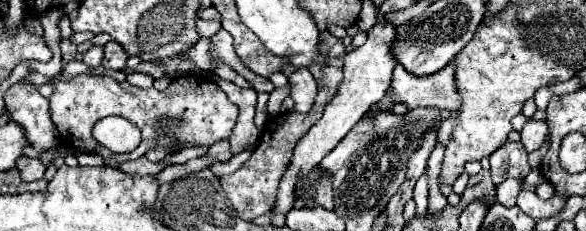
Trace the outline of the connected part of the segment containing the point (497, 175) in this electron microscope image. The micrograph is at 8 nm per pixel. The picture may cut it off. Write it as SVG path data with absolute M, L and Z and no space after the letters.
M507 141L489 157L489 161L491 161L491 179L495 185L503 183L509 177L523 181L531 171L527 151L521 141Z

